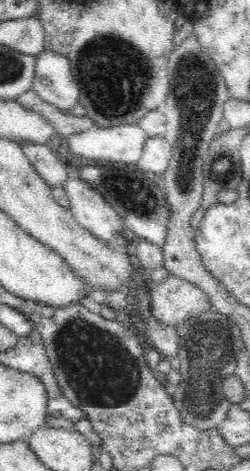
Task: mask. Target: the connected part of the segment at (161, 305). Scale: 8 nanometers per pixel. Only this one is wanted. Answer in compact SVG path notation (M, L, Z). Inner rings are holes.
M171 274L158 285L153 285L149 295L150 315L174 327L189 316L197 316L212 308L210 298L201 288Z

